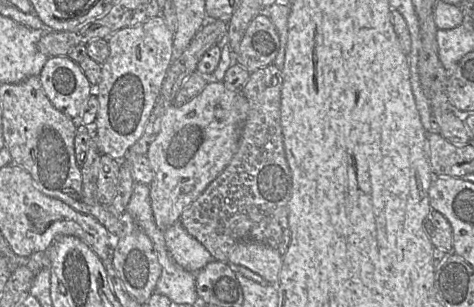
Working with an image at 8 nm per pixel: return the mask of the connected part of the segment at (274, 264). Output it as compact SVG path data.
M244 240L237 242L232 249L229 264L244 266L263 277L270 285L276 285L283 265L283 254L262 243Z

